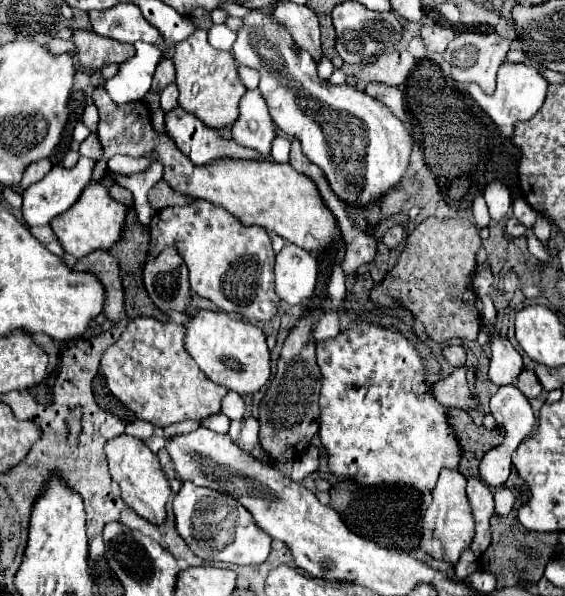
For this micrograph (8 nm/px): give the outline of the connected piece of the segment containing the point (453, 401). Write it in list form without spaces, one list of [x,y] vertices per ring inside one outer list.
[[[455,369],[447,379],[431,383],[429,393],[447,409],[457,407],[457,409],[469,409],[477,407],[479,403],[471,397],[471,391],[465,381],[465,369]]]

